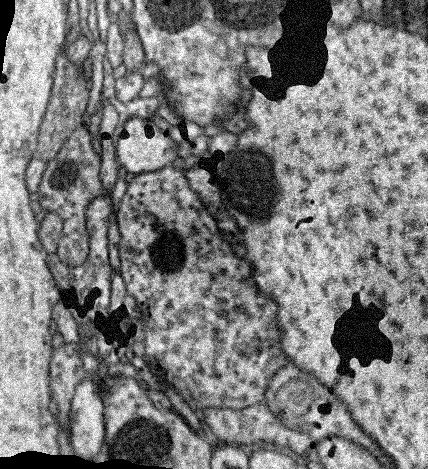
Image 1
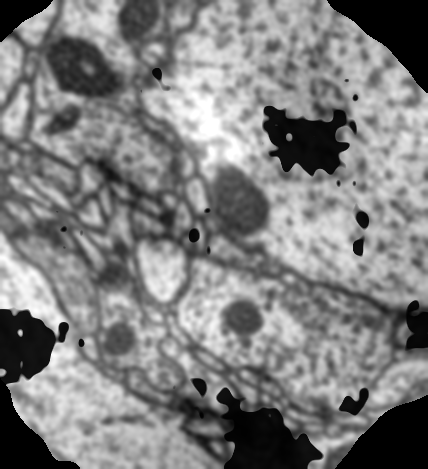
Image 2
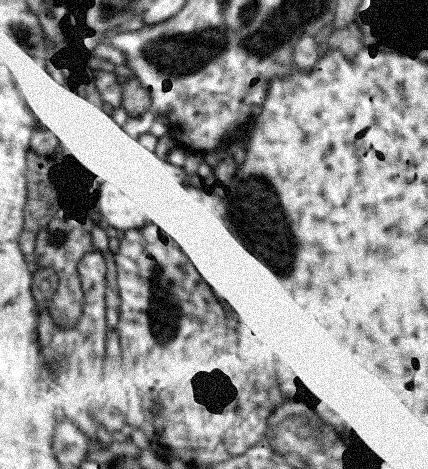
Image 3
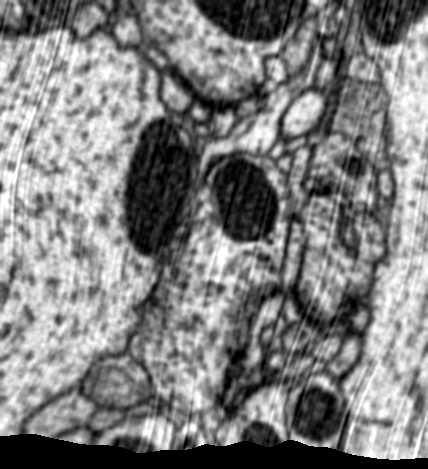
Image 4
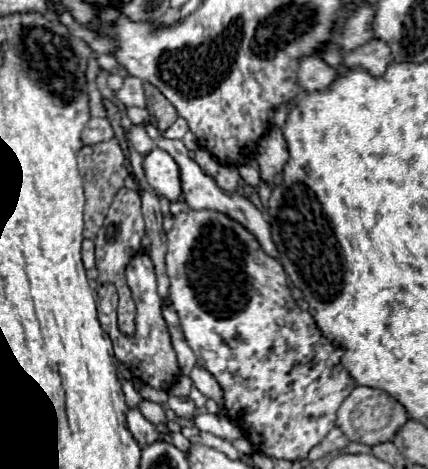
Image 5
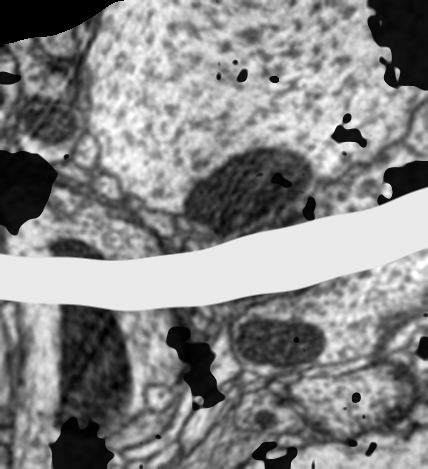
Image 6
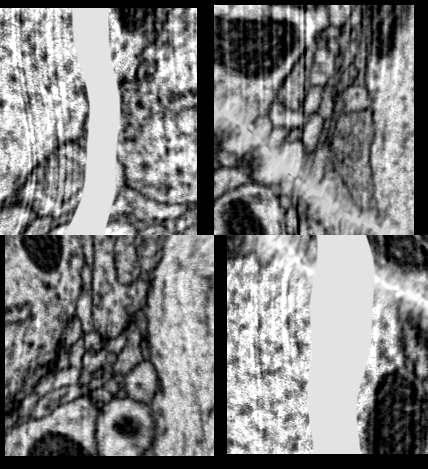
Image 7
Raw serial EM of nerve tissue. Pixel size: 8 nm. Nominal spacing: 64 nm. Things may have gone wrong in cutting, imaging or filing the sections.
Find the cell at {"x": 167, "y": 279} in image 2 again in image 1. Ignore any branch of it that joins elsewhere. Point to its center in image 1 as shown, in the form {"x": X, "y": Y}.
{"x": 142, "y": 148}

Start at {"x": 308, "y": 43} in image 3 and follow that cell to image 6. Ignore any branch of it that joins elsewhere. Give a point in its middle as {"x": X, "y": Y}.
{"x": 106, "y": 186}

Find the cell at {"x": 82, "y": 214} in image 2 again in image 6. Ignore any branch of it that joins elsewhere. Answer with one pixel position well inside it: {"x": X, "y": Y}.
{"x": 159, "y": 397}

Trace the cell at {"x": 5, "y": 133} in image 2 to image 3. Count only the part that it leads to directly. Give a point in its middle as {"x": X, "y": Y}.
{"x": 164, "y": 9}

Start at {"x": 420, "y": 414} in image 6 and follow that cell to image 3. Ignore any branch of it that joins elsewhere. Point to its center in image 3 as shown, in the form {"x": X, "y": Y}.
{"x": 70, "y": 446}

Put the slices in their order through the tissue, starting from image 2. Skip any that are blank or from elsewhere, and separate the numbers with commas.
2, 1, 3, 7, 5, 4, 6

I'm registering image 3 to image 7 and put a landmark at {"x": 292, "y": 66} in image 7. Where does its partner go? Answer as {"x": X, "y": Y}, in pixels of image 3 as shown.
{"x": 136, "y": 80}

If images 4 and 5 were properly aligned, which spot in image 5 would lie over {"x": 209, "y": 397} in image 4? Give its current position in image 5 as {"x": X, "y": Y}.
{"x": 275, "y": 447}

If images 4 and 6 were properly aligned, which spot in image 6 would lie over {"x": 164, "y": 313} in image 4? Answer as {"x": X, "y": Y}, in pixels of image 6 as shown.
{"x": 364, "y": 190}

